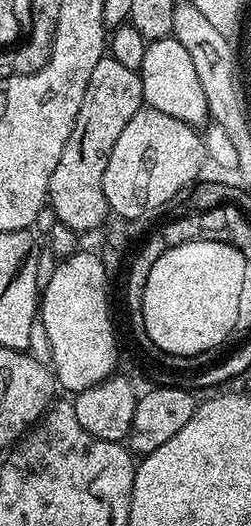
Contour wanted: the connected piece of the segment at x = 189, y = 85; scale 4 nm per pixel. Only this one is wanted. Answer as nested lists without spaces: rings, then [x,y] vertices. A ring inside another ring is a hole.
[[[170,37],[152,40],[147,53],[143,53],[143,65],[139,74],[145,103],[152,110],[167,113],[167,117],[175,117],[179,121],[194,125],[204,124],[209,119],[207,97],[203,97],[203,85],[199,85],[195,64],[187,49],[177,39]]]

